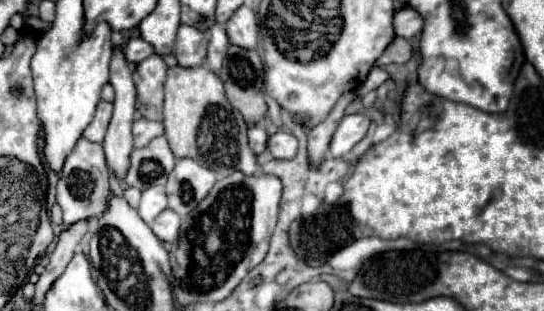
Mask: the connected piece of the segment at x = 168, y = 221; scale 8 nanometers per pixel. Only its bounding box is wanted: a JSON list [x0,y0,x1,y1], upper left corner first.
[147,210,181,242]

